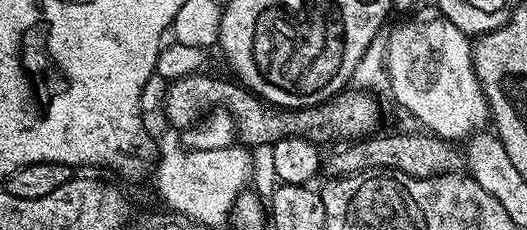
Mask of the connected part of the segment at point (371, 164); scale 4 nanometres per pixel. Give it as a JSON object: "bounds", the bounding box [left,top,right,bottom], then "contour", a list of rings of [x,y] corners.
{"bounds":[321,133,466,178],"contour":[[[394,133],[392,135],[368,135],[323,158],[321,172],[327,178],[351,178],[363,171],[390,168],[407,175],[424,178],[443,174],[461,174],[466,167],[466,159],[451,142],[431,133]]]}

